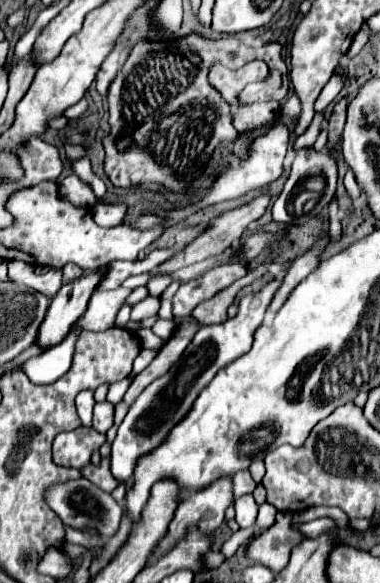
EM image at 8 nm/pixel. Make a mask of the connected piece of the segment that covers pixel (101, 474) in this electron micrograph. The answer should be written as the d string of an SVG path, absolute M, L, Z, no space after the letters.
M102 460L100 466L92 466L92 464L90 464L90 468L84 468L82 474L84 474L90 482L94 482L96 486L102 486L106 492L112 492L112 490L118 486L118 480L112 476L108 460Z

